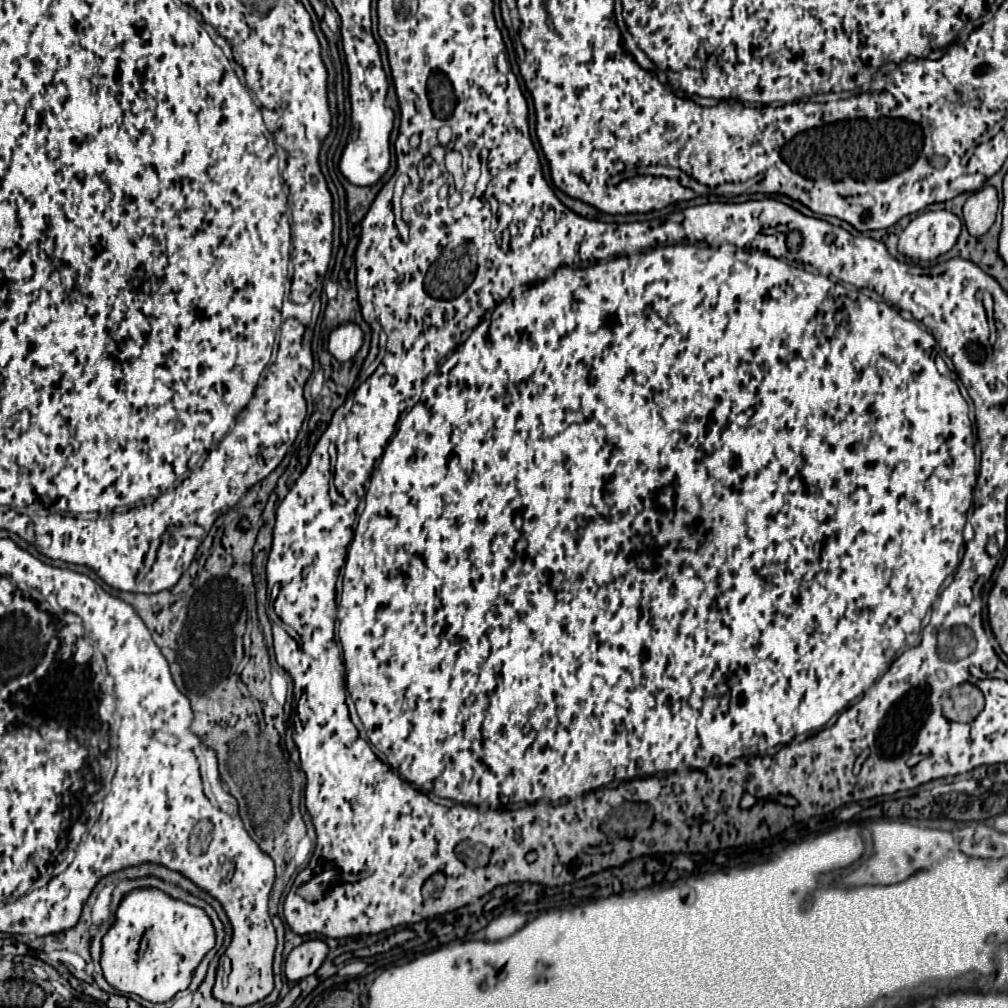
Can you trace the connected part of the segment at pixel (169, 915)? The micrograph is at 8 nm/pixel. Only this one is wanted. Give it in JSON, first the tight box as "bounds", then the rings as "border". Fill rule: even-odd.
{"bounds":[102,888,216,1002],"border":[[[154,888],[132,890],[116,912],[116,922],[102,938],[104,978],[122,994],[138,994],[148,1002],[166,1002],[176,992],[188,988],[192,970],[214,946],[216,934],[204,910],[174,900]],[[130,898],[130,904],[128,904]],[[144,934],[148,944],[140,954]]]}

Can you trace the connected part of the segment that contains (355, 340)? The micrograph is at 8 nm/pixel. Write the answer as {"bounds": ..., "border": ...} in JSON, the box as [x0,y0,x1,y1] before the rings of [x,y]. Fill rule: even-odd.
{"bounds":[328,322,364,362],"border":[[[352,322],[340,324],[328,336],[330,354],[338,362],[352,360],[356,356],[356,352],[362,348],[362,342],[364,342],[364,332],[362,332],[362,328],[358,324],[352,324]]]}

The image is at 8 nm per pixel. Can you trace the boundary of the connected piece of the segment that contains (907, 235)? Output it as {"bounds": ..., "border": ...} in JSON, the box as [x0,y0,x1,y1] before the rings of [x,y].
{"bounds":[898,210,961,260],"border":[[[948,210],[921,212],[900,234],[898,252],[916,260],[936,260],[956,244],[961,229],[960,218]]]}

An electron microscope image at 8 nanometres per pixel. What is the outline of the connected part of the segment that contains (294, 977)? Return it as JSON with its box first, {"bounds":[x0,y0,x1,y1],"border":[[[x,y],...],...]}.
{"bounds":[284,940,328,982],"border":[[[306,940],[296,946],[284,964],[284,974],[288,980],[298,982],[310,974],[314,974],[328,954],[328,946],[322,940]]]}

